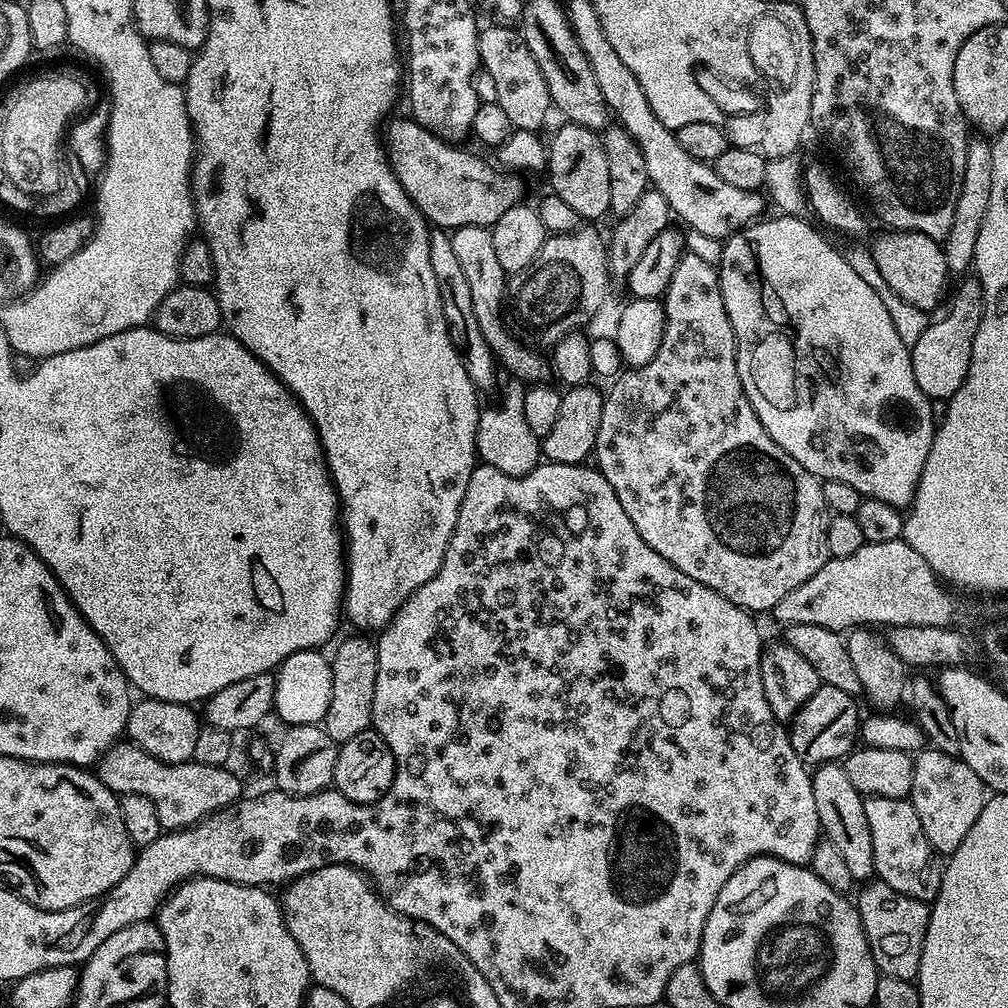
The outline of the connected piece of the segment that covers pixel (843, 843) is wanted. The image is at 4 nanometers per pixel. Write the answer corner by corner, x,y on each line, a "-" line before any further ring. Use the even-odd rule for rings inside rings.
843,763
819,765
811,773
814,802
818,806
820,831
835,848
842,853
842,859
850,870
853,881
868,882
873,879
876,867
874,866
874,842
870,842
870,826
866,823
865,797
854,790
850,778
846,778

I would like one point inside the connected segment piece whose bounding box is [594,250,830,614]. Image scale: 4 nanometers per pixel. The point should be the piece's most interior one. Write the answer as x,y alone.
695,470

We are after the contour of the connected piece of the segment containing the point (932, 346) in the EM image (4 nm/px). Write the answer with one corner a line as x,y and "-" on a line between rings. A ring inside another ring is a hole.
972,274
965,275
961,280
964,281
957,286
956,293
947,297
944,316
938,317
937,320
935,317
929,322
918,342
914,342
910,347
914,382
918,382
922,394
926,394
933,402
951,400
962,386
970,368
974,334
978,330
978,322
982,322
984,291
980,281

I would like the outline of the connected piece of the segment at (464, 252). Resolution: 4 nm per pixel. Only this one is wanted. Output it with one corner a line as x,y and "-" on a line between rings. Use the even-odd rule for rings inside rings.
463,225
451,233
452,245
458,262
462,262
462,271
466,283
470,285
470,294
474,301
474,315
478,317
478,326
482,326
482,338
495,353
499,363
508,370
508,376
525,385
543,385
550,376
550,364
544,360
537,349
527,345
510,331
502,315
502,301
506,296
506,273
498,262
498,253
494,251
494,238
487,227

